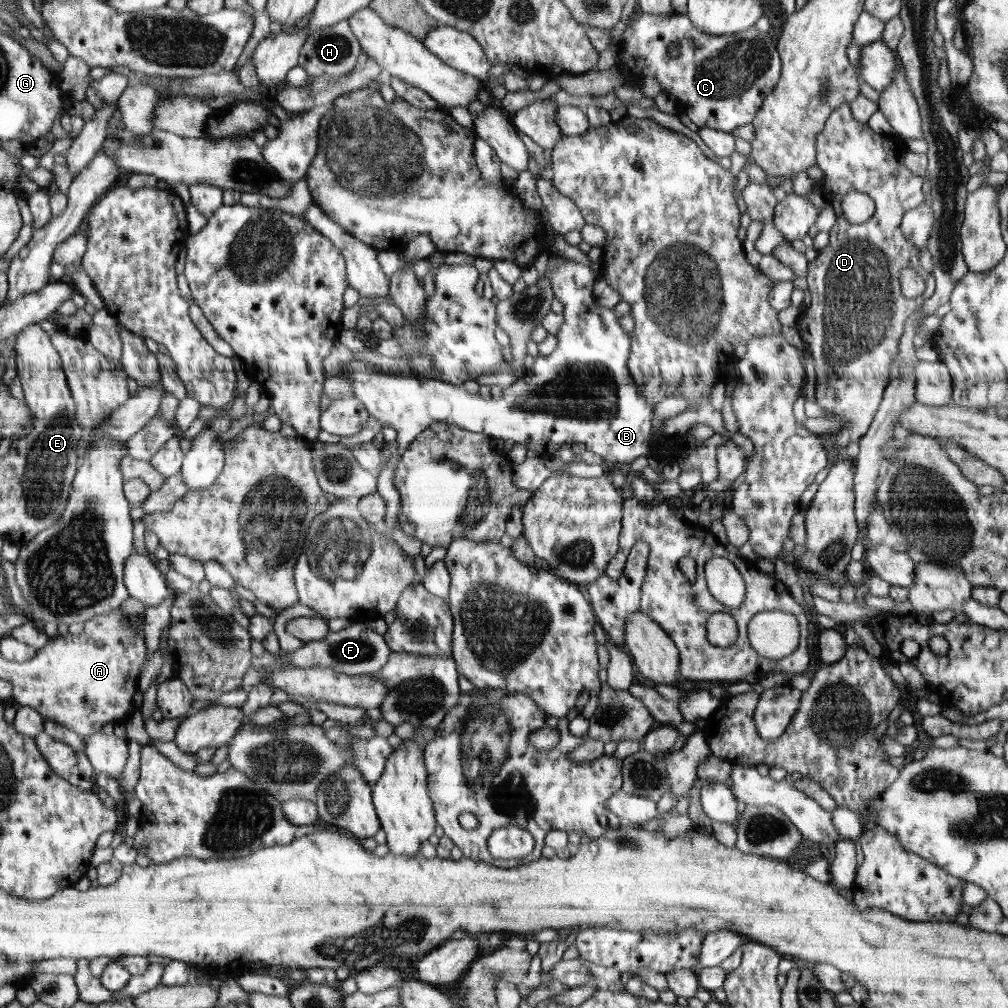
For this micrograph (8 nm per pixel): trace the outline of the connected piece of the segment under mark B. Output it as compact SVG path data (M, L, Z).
M552 253L548 254L548 262L546 267L545 278L550 281L551 289L553 290L553 296L561 300L562 306L564 306L563 316L564 322L560 327L560 331L557 333L558 344L556 349L548 355L542 356L538 355L535 357L535 362L531 366L531 372L527 372L518 380L518 382L510 385L506 390L503 391L503 397L501 399L493 399L490 397L485 398L484 402L481 403L475 394L470 394L466 390L464 390L463 385L453 385L449 382L442 382L438 379L426 379L420 378L416 375L389 375L384 372L380 372L377 367L368 361L362 360L352 360L348 365L349 367L344 368L344 372L342 372L343 376L346 376L351 380L351 385L353 388L353 394L356 399L360 399L364 406L367 407L367 410L370 414L378 421L380 421L383 425L390 425L392 428L397 430L397 454L392 455L392 458L387 462L386 466L380 466L376 471L378 475L378 490L377 493L388 503L388 516L384 518L385 524L384 529L388 532L394 531L394 526L396 526L396 515L398 515L398 508L400 508L401 504L401 496L398 492L398 489L394 486L394 471L399 461L399 457L407 452L407 449L410 447L412 441L415 440L416 437L419 436L423 430L426 430L433 422L447 422L452 424L457 424L461 426L464 430L469 430L472 433L482 433L487 434L489 437L496 438L504 438L504 440L514 440L514 442L520 444L524 444L527 449L531 448L535 450L542 456L552 456L555 453L555 450L558 450L559 446L562 445L572 445L575 442L582 442L582 444L587 445L587 450L591 450L601 456L604 461L607 461L609 465L613 465L617 462L621 463L631 463L638 456L645 456L649 445L652 444L652 430L654 429L654 419L653 414L655 410L656 402L648 402L647 398L644 398L643 390L639 388L639 386L635 383L634 378L632 378L630 371L630 354L631 354L631 337L630 334L626 333L620 324L618 323L618 318L615 316L614 308L612 309L604 309L604 307L600 307L596 305L594 297L593 297L593 286L595 285L595 274L593 270L586 266L585 264L571 261L568 257L563 257L560 254Z

